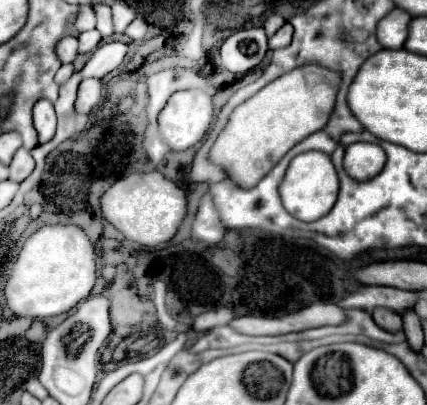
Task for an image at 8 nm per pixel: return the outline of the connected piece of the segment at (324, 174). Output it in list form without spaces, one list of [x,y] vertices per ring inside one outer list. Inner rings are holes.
[[[307,151],[307,153],[297,155],[291,161],[285,173],[285,179],[281,183],[281,199],[283,199],[285,209],[301,221],[317,221],[319,217],[327,215],[331,207],[335,205],[337,195],[339,195],[337,171],[331,163],[331,157],[321,151]]]

